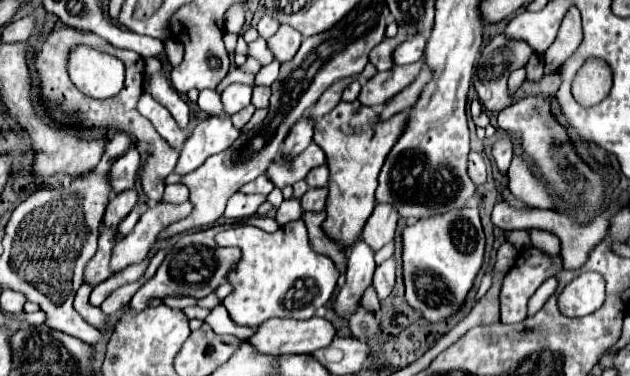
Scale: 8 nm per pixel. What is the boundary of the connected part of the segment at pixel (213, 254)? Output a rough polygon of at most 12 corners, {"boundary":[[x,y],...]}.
{"boundary":[[221,227],[185,233],[131,299],[213,293],[239,261]]}

